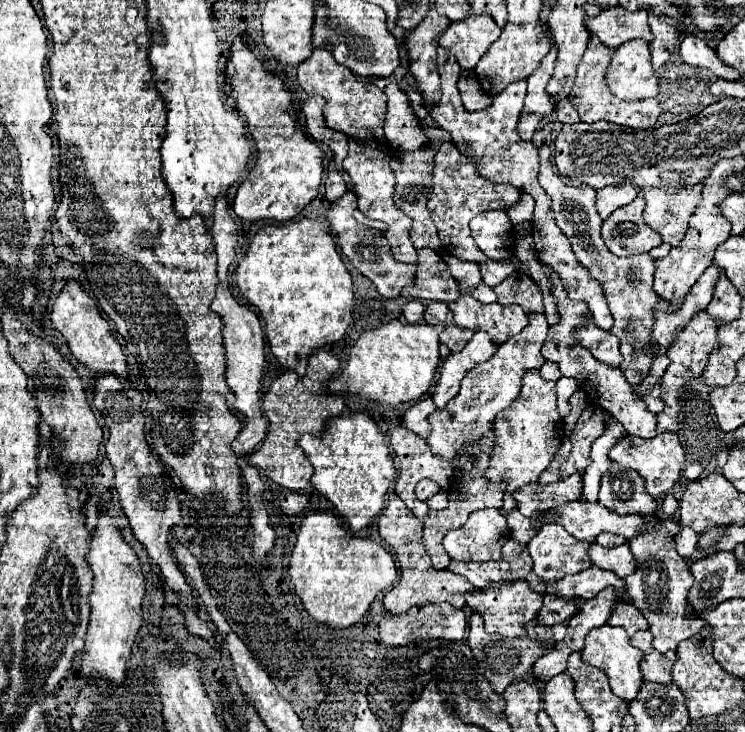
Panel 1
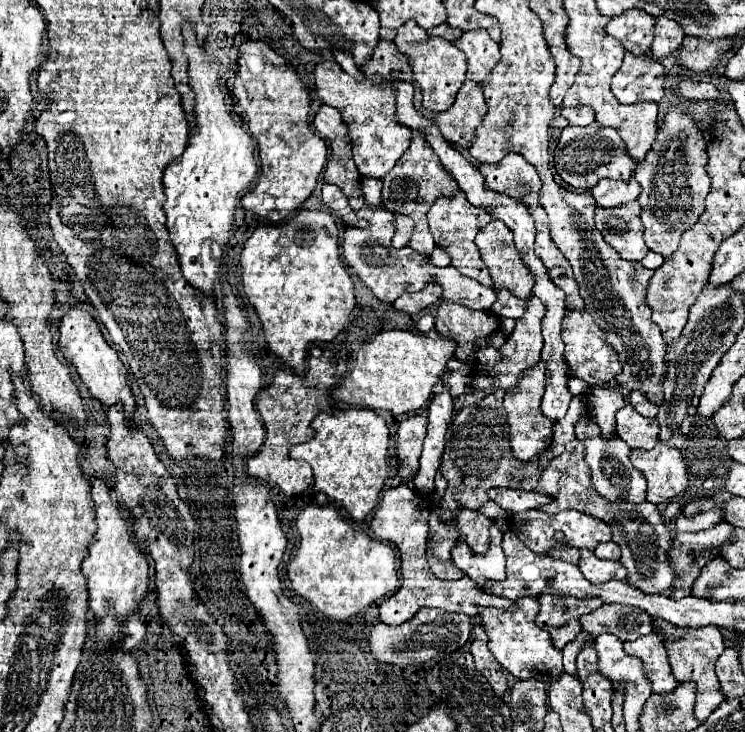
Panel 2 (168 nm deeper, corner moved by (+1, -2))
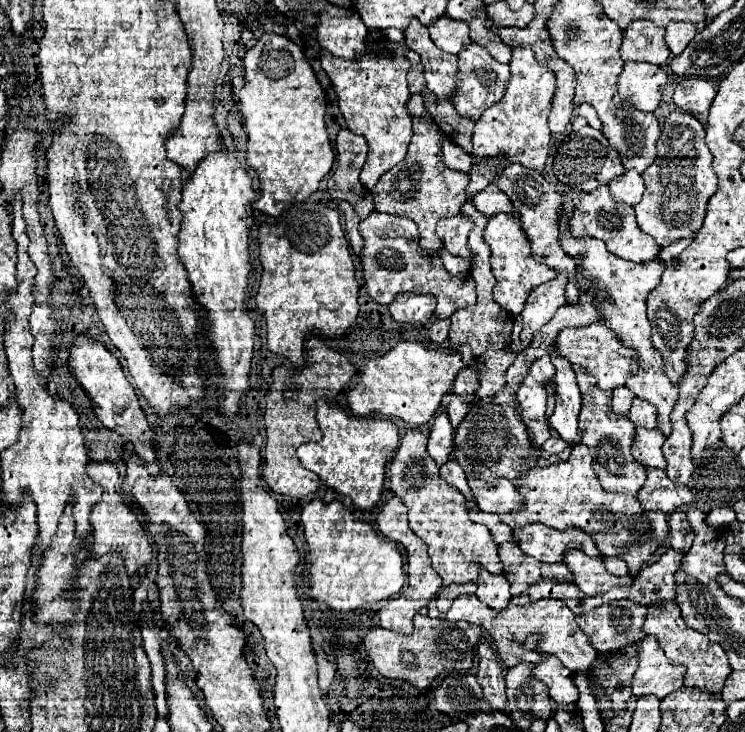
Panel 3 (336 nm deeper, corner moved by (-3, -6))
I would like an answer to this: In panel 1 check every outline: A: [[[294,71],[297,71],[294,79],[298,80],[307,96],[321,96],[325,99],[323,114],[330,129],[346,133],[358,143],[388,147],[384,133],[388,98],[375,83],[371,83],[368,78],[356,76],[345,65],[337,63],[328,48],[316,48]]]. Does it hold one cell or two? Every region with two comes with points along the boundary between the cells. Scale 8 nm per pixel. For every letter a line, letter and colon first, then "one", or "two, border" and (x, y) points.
A: one

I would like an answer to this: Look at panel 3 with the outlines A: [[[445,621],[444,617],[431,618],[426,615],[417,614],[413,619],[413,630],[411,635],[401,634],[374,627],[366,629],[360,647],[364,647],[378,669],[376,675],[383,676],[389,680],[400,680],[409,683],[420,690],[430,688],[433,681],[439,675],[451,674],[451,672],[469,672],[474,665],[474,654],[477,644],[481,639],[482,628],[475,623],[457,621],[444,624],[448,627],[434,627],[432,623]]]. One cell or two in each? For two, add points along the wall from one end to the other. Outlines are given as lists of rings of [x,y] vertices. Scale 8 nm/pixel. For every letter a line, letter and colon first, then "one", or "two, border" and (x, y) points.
A: one

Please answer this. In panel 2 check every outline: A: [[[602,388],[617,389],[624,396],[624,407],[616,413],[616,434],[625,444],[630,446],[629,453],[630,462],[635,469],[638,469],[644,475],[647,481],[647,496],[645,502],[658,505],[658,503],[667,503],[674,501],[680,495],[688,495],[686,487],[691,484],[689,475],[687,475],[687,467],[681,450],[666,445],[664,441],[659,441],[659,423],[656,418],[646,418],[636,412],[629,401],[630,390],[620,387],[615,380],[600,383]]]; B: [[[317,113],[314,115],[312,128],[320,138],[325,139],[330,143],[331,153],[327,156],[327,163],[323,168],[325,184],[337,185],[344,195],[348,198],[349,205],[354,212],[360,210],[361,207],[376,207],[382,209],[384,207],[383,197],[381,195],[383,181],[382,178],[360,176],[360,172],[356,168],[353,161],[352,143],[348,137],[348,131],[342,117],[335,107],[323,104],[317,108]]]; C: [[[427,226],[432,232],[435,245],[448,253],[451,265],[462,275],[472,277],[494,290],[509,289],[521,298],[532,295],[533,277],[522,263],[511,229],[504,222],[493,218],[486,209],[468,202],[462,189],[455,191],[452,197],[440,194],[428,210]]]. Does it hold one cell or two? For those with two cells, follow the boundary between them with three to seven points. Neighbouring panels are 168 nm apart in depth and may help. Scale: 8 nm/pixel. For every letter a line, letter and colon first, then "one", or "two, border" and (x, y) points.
A: two, border (658, 440), (648, 449), (631, 448)
B: two, border (361, 176), (359, 186), (365, 204)
C: two, border (492, 217), (475, 235), (474, 242), (491, 276), (493, 288)

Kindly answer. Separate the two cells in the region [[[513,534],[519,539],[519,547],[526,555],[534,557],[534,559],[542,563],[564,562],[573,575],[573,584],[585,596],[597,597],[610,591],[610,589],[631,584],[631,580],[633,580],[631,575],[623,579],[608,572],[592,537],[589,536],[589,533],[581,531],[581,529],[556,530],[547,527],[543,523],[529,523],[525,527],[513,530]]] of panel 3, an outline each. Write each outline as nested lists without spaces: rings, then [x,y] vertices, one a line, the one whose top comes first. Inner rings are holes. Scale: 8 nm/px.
[[[529,523],[513,530],[522,552],[542,563],[561,563],[568,549],[580,549],[588,557],[601,557],[589,533],[581,529],[556,530],[543,523]]]
[[[568,549],[564,553],[564,564],[573,575],[573,584],[585,596],[597,597],[610,589],[631,584],[631,575],[626,579],[615,577],[606,570],[601,557],[588,557],[580,549]]]

